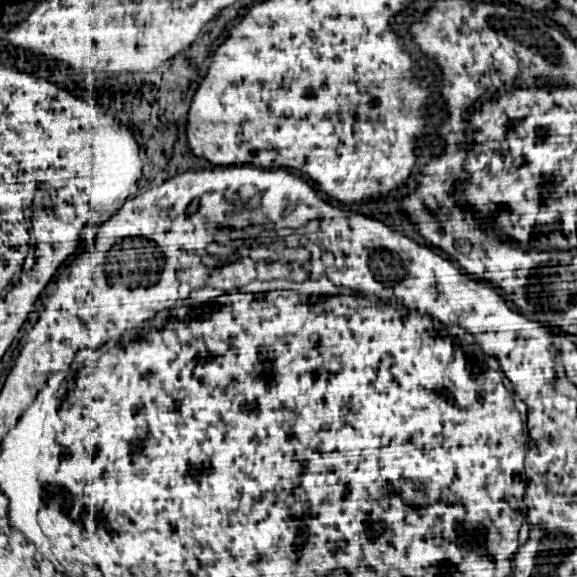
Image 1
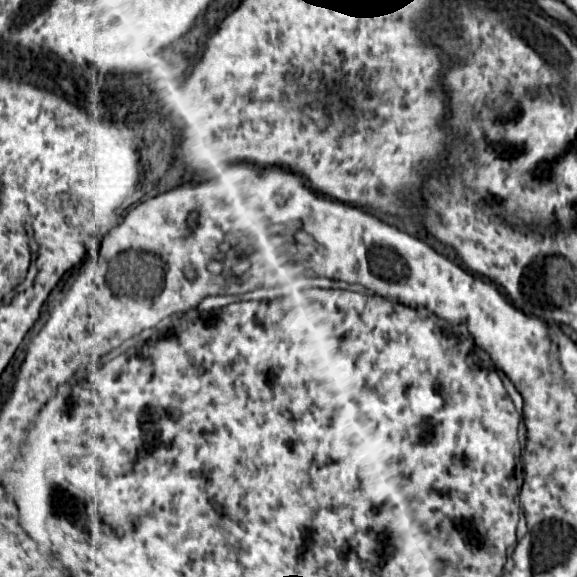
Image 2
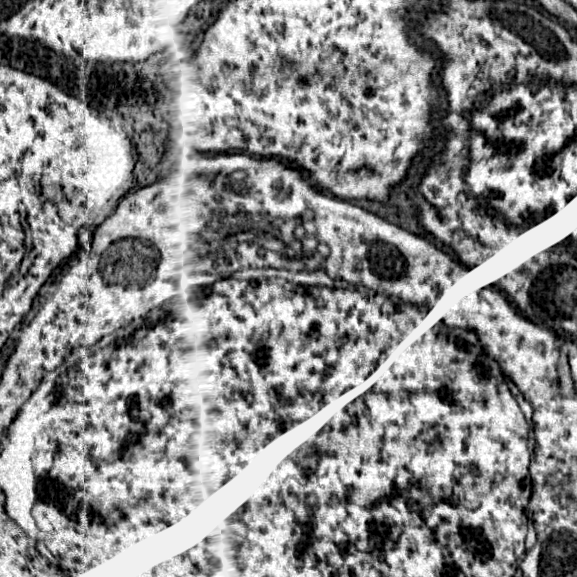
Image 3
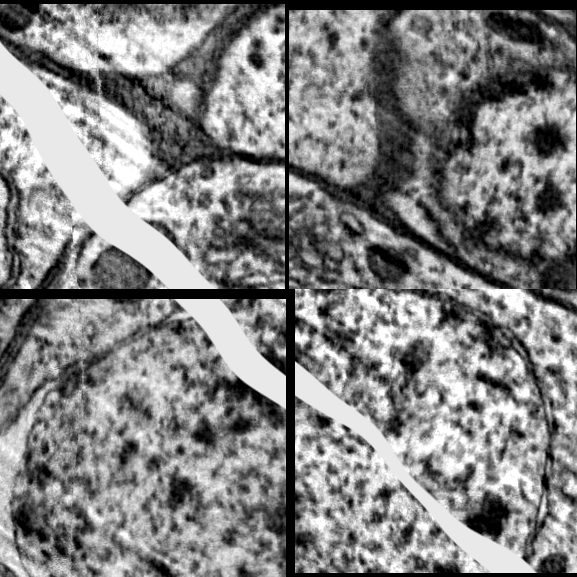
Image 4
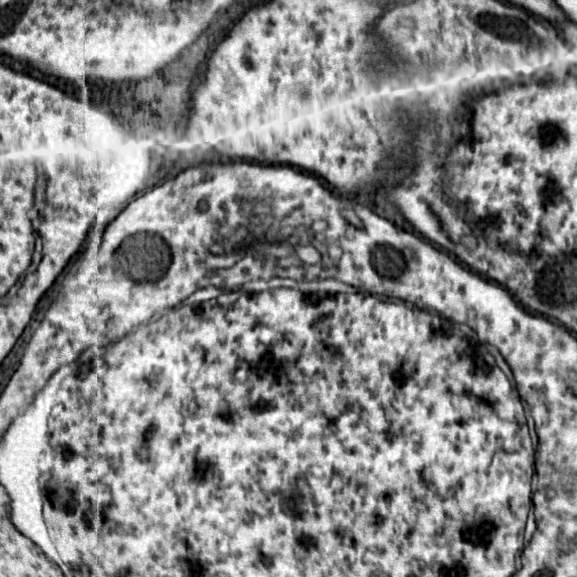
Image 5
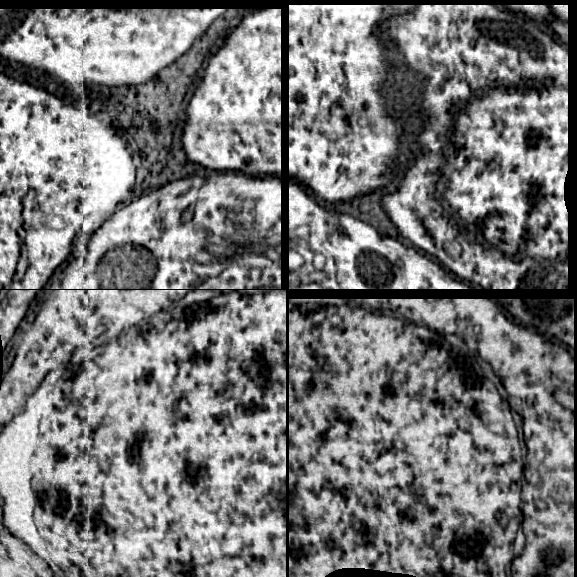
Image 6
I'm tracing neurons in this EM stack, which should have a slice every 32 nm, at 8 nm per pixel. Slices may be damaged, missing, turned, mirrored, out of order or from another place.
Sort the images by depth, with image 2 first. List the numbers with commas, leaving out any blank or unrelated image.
2, 3, 1, 6, 5, 4

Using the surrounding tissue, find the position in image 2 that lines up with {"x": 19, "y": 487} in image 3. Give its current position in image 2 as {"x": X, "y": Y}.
{"x": 30, "y": 500}

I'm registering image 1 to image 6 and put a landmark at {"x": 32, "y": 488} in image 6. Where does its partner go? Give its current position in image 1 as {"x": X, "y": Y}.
{"x": 35, "y": 487}

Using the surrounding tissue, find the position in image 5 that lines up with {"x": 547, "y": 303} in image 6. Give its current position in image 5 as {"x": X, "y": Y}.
{"x": 557, "y": 292}

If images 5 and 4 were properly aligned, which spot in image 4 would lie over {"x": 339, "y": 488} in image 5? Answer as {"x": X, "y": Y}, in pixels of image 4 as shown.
{"x": 337, "y": 486}

